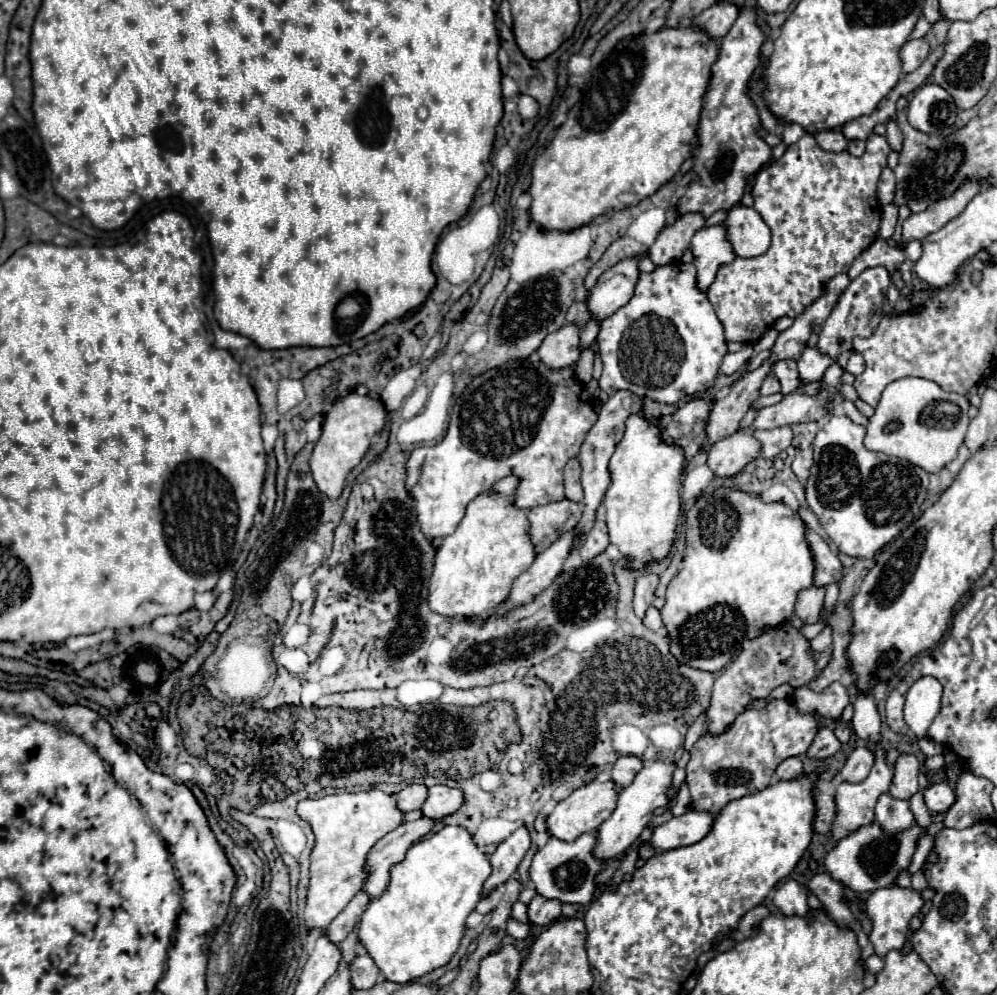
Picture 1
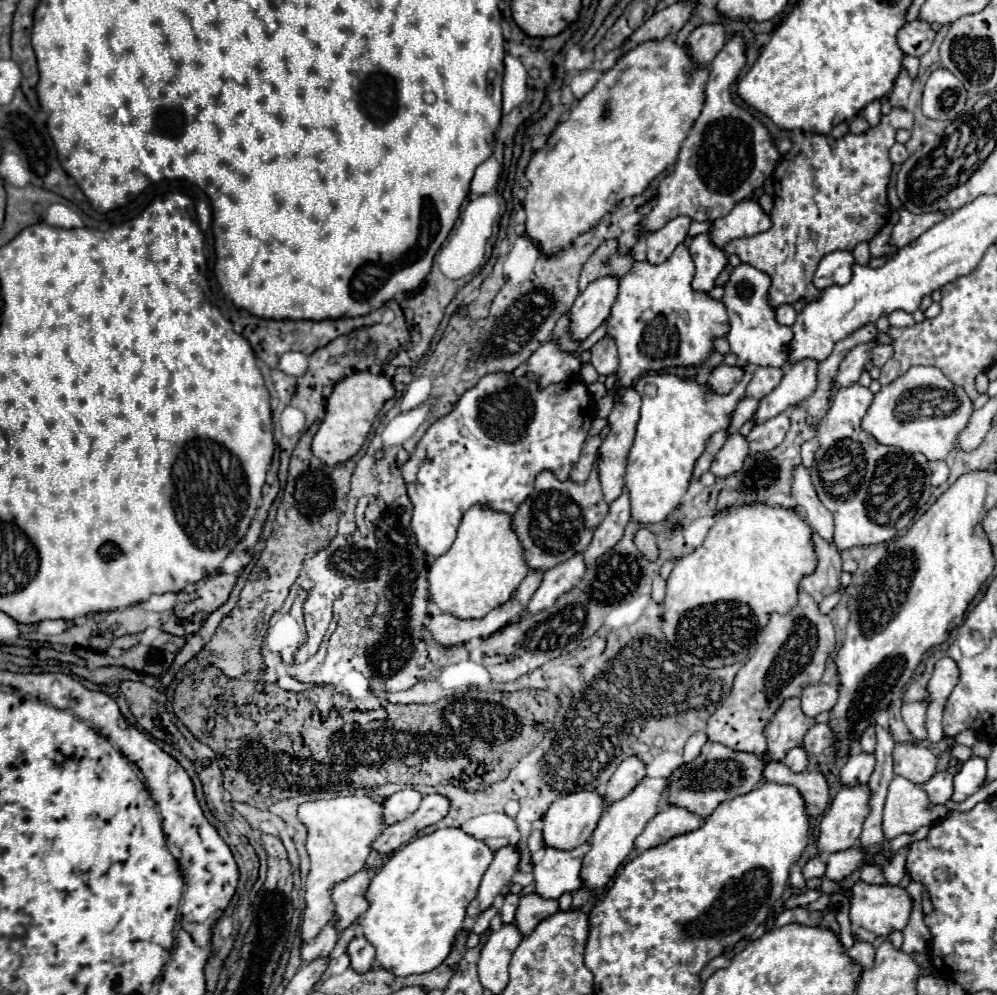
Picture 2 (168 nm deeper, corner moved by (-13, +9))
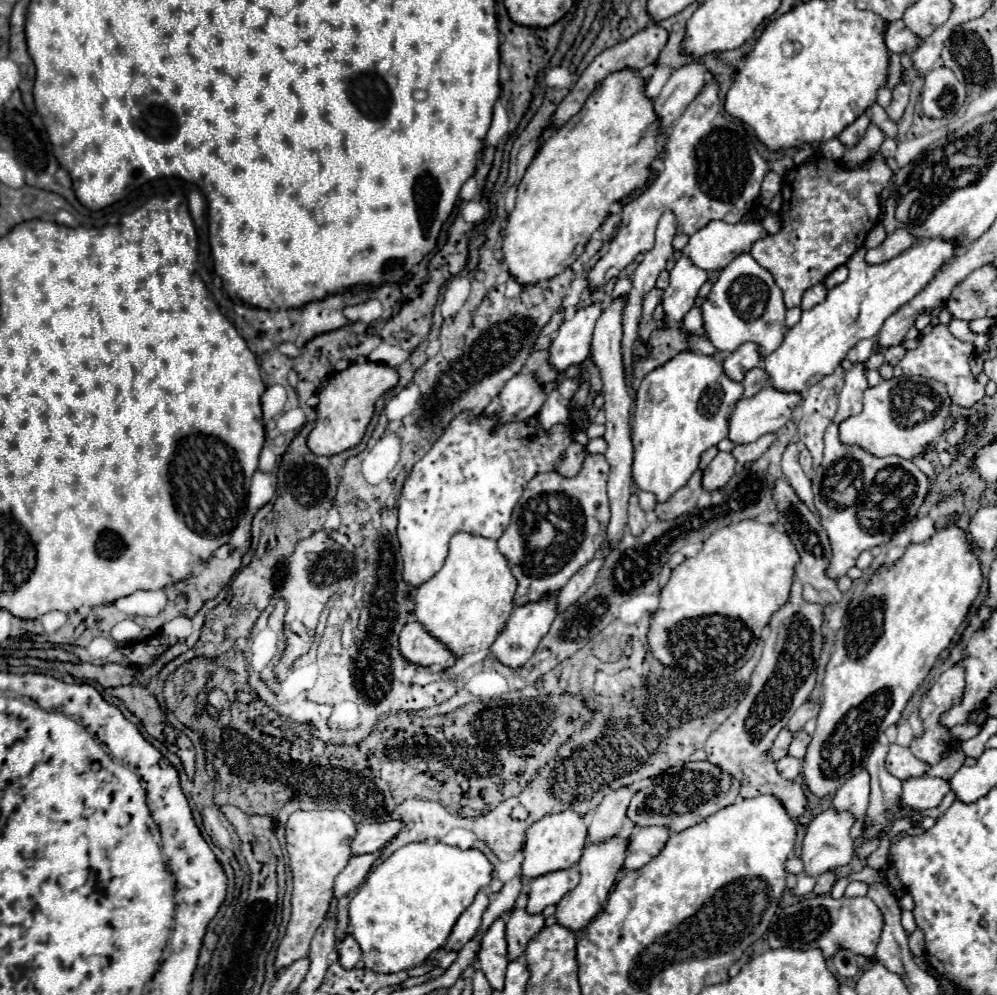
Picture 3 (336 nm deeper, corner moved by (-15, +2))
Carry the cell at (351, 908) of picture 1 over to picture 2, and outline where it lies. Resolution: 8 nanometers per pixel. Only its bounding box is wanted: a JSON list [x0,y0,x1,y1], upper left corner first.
[302,918,340,962]

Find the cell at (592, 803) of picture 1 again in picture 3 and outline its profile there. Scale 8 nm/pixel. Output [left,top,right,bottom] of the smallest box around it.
[520,811,586,881]

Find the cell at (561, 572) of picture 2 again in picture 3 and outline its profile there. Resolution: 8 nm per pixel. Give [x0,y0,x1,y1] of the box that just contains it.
[490,599,556,669]

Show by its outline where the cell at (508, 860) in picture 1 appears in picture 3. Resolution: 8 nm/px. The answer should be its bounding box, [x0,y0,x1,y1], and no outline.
[442,893,488,951]

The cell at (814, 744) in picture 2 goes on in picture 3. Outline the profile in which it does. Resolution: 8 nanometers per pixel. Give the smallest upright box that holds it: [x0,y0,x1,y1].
[788,731,810,759]

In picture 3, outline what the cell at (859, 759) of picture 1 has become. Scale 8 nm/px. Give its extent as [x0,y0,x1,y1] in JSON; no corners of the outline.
[832,769,870,817]

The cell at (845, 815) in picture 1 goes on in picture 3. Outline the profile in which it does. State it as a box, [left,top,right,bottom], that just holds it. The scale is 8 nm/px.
[802,809,854,877]

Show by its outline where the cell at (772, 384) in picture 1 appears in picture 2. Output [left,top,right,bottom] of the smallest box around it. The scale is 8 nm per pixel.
[746,366,782,398]

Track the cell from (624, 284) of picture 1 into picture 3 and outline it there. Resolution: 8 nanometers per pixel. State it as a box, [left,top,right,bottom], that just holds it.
[548,303,602,373]

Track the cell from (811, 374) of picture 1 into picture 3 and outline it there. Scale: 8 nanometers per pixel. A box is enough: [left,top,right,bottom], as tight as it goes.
[728,387,802,445]

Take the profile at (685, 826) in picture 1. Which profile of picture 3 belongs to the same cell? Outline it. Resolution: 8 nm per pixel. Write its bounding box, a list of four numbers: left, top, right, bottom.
[624,827,670,871]

